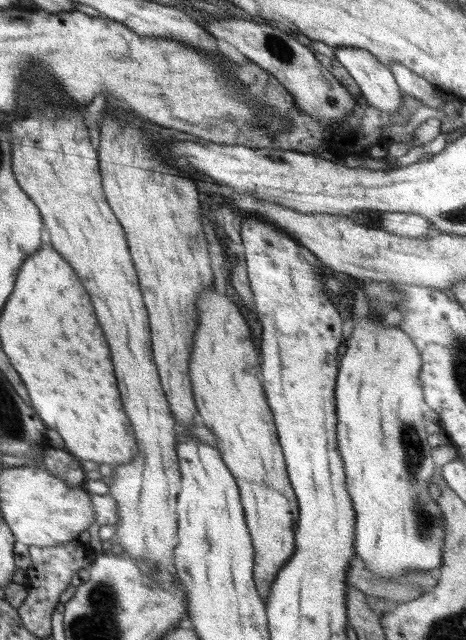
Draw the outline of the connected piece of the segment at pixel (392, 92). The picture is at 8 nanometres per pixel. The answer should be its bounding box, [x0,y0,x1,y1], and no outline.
[334,47,404,113]

